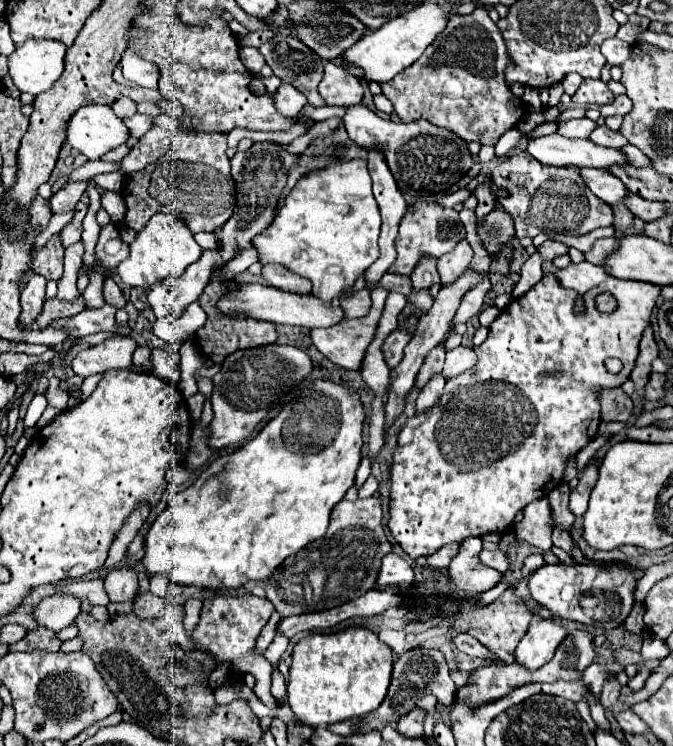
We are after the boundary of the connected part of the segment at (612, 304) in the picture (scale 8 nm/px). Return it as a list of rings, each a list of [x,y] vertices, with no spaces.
[[[601,292],[595,298],[595,306],[597,306],[599,312],[613,312],[617,308],[617,300],[609,292]]]

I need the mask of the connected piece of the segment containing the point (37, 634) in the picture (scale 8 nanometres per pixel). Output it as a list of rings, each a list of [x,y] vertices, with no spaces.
[[[35,628],[29,630],[27,636],[15,644],[11,644],[11,650],[17,652],[33,652],[33,650],[47,650],[47,652],[57,652],[61,642],[57,640],[55,632],[49,632],[47,628]]]

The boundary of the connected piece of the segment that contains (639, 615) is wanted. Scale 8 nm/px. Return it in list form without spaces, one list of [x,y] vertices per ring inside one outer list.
[[[633,608],[633,612],[627,616],[623,628],[629,630],[629,632],[633,632],[633,634],[643,634],[643,632],[645,632],[645,624],[643,624],[643,608]]]

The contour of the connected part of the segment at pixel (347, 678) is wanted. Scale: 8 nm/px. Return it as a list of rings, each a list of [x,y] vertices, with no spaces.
[[[351,626],[335,634],[309,634],[295,644],[287,684],[287,704],[307,726],[327,728],[329,724],[355,720],[377,710],[391,684],[395,654],[375,632]]]

